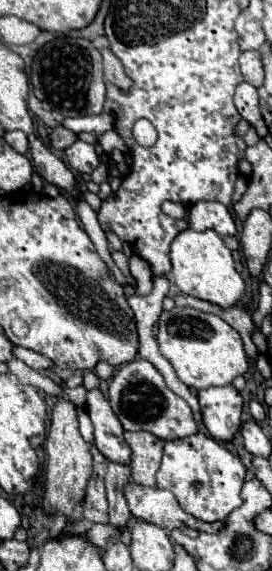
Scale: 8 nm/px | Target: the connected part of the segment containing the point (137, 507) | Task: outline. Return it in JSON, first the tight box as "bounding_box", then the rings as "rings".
{"bounding_box":[125,482,223,532],"rings":[[[129,482],[125,486],[125,496],[129,502],[131,514],[135,518],[157,524],[165,530],[191,526],[191,528],[201,530],[201,532],[217,532],[223,526],[221,522],[207,524],[207,522],[195,520],[191,514],[181,510],[177,498],[169,490],[163,490],[157,486],[147,488],[147,486],[139,486],[135,482]]]}

